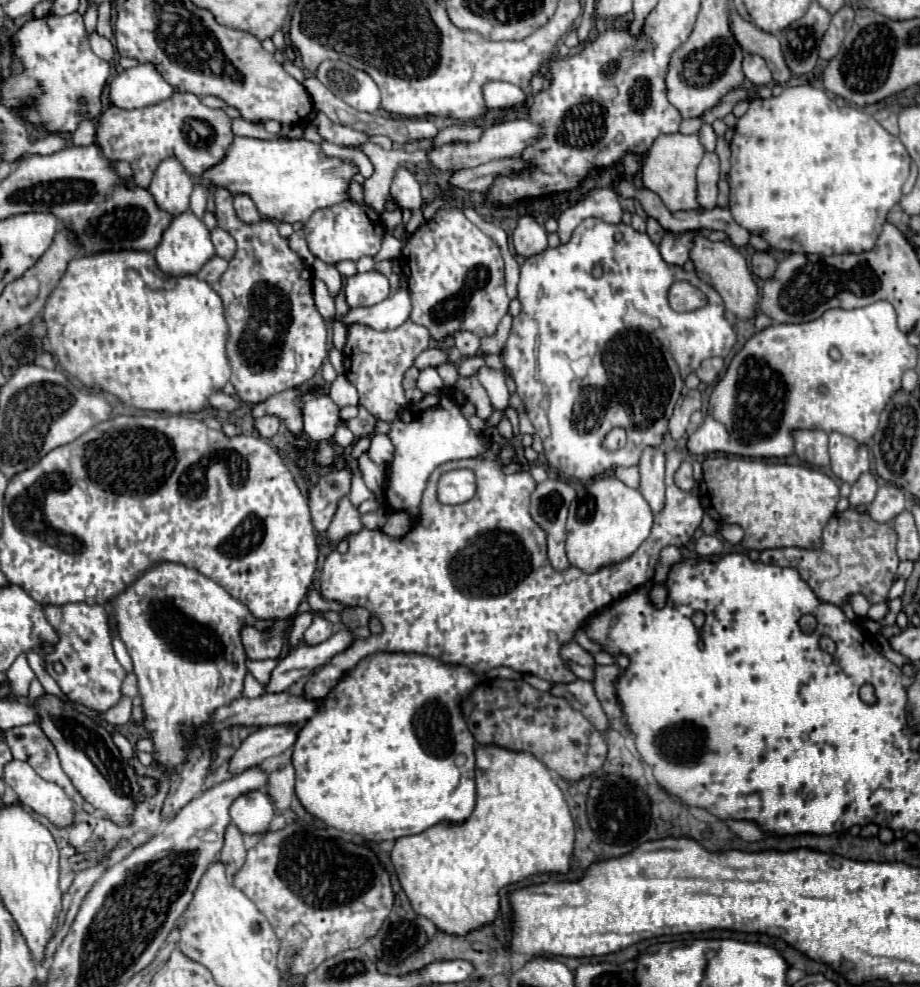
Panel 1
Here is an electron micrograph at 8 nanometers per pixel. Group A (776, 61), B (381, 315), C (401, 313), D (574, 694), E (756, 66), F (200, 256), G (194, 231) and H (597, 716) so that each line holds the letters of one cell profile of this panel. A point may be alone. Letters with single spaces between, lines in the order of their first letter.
A
B C
D H
E
F G

